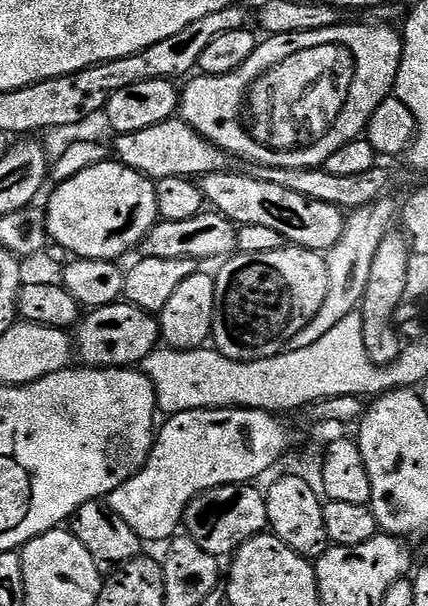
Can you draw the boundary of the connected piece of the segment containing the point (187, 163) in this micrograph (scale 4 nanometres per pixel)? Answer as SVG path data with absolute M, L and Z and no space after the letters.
M179 117L162 121L150 129L138 129L138 133L116 135L114 141L115 158L153 181L166 177L195 180L197 177L228 171L230 167L230 157L221 147L203 139L189 123Z

